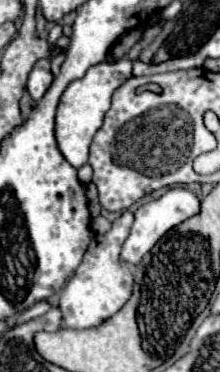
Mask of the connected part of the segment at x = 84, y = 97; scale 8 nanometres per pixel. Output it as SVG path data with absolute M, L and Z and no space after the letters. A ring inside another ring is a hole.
M120 59L114 63L104 61L104 63L90 67L82 79L72 81L66 87L66 91L62 93L62 99L60 99L58 111L56 111L54 135L56 135L60 153L72 167L78 169L88 161L88 147L90 147L92 137L98 131L98 127L102 127L102 119L104 119L106 111L110 109L110 97L130 77L132 77L132 61L130 59Z

